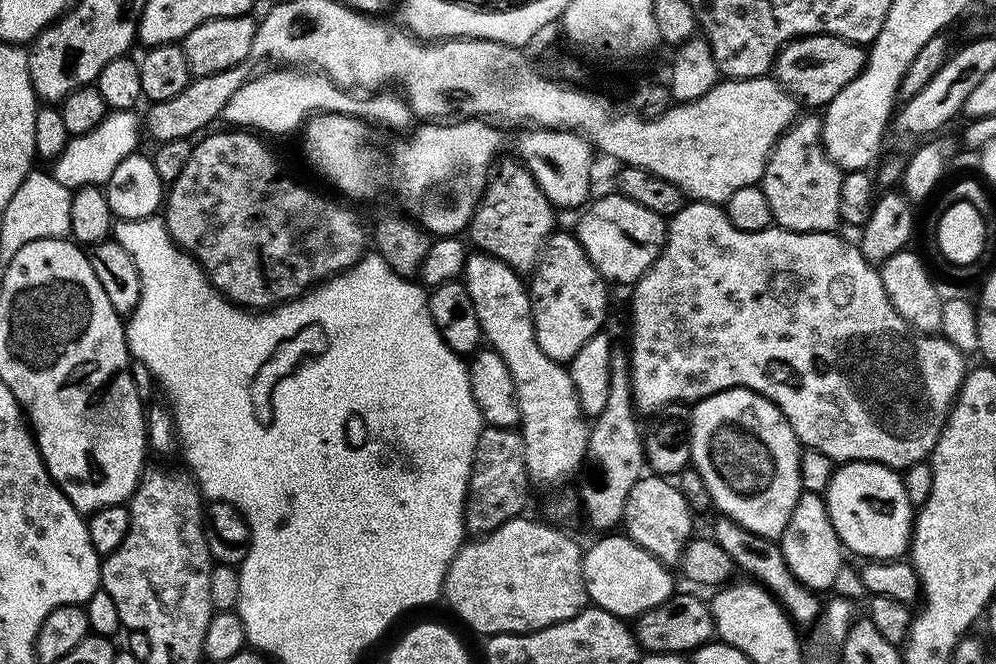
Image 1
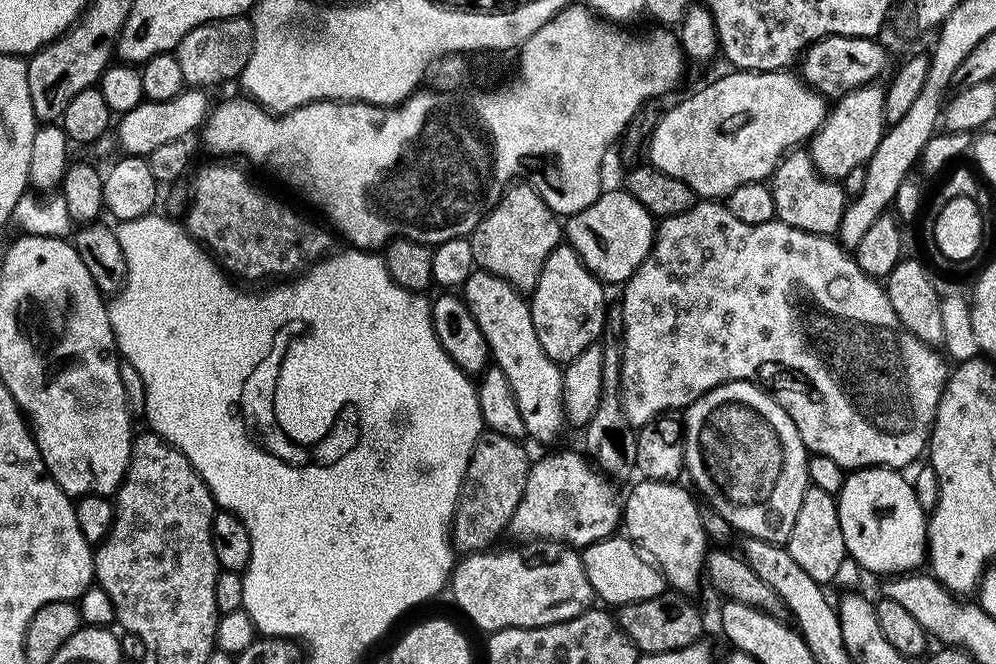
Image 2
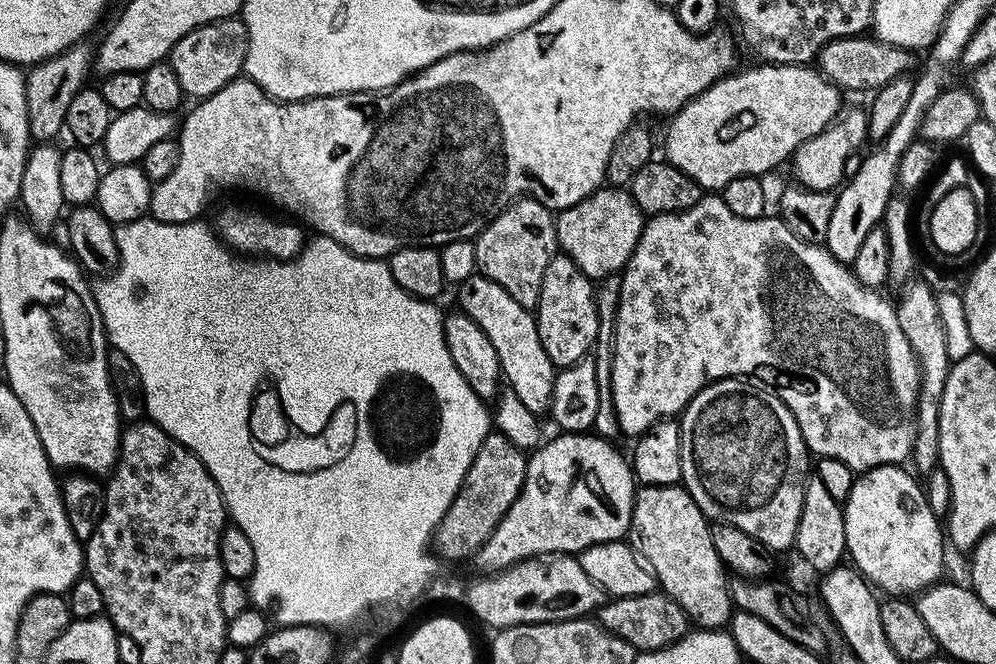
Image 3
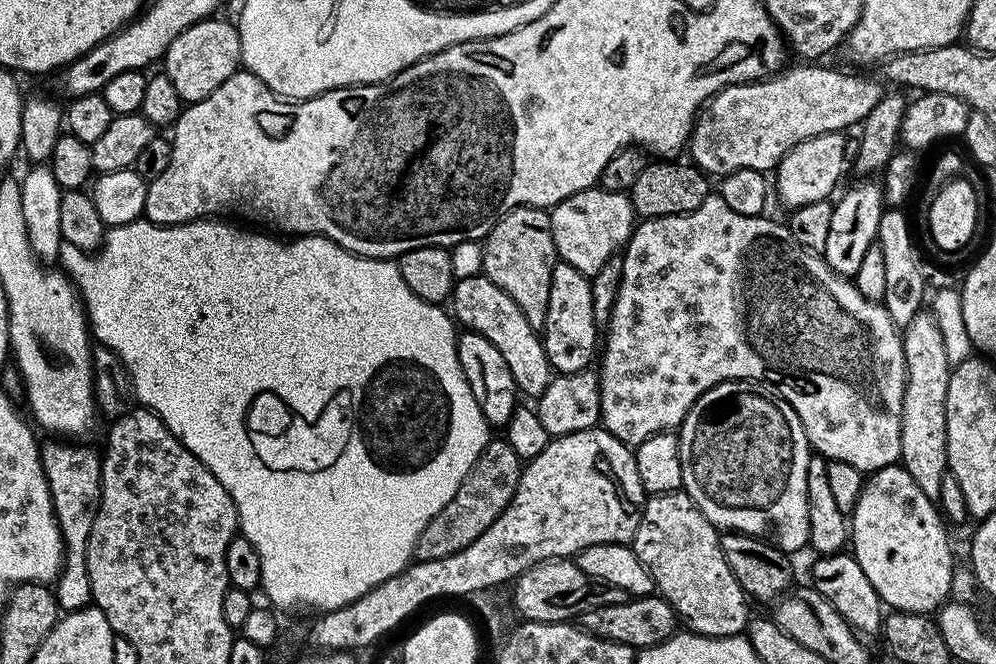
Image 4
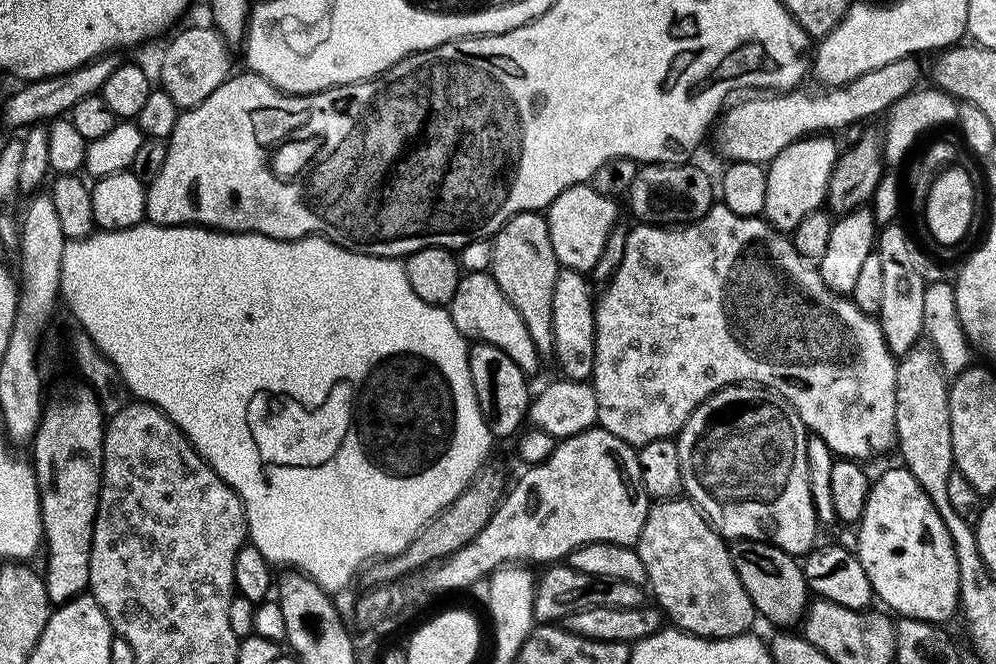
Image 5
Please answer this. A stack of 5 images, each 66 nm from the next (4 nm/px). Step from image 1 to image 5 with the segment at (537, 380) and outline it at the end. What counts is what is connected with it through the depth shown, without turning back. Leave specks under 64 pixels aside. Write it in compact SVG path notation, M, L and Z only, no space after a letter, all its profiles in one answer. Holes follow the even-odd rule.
M469 272L461 275L458 290L454 294L452 303L447 305L449 314L452 315L454 326L469 341L498 346L498 350L506 350L514 362L525 374L533 374L540 368L542 357L534 346L530 333L526 331L526 322L518 318L518 310L510 306L510 298L498 290L498 282L488 272Z

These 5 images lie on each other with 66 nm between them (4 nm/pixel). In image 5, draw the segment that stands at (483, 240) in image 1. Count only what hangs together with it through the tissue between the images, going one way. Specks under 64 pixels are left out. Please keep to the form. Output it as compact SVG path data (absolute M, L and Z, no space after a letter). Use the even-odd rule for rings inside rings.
M519 212L499 228L492 241L492 266L490 275L494 282L498 282L498 290L510 298L510 306L518 310L518 318L526 322L526 331L530 333L534 346L539 350L541 357L553 355L554 346L554 282L558 282L561 264L554 254L554 245L550 242L550 230L547 219L540 212Z

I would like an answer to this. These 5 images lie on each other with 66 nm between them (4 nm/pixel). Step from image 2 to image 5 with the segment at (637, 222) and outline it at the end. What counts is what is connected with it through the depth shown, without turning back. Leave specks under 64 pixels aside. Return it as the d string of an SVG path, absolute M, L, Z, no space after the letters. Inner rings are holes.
M591 183L575 184L546 209L546 219L550 230L550 242L554 245L554 254L561 266L573 268L575 272L591 273L598 262L602 250L606 250L606 238L610 238L610 230L618 223L616 216L617 201L605 194L600 194Z

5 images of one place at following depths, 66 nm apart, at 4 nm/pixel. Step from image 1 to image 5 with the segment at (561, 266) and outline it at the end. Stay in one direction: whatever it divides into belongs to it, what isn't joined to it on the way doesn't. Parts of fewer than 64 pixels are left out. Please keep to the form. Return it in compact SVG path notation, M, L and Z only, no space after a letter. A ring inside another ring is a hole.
M561 267L558 282L554 282L554 361L561 368L563 379L591 381L594 370L594 354L596 353L596 306L594 303L593 285L583 272L575 272L573 268Z

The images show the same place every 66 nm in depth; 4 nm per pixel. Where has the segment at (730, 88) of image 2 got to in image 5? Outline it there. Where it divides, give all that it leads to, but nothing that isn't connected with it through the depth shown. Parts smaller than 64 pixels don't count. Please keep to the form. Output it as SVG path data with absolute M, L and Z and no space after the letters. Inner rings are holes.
M916 58L890 62L890 66L870 70L870 74L854 78L843 88L828 88L821 96L789 90L779 94L756 94L753 100L733 103L715 125L716 144L729 156L729 161L767 165L782 149L798 139L813 134L832 134L835 128L848 128L879 112L880 115L887 113L894 102L907 96L921 83L920 62Z

